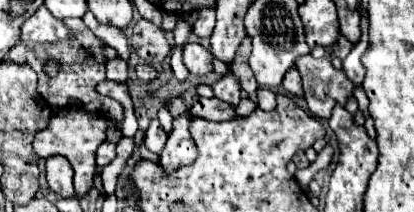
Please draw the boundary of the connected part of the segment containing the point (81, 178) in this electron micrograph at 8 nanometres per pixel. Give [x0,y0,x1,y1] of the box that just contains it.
[33,105,107,194]

